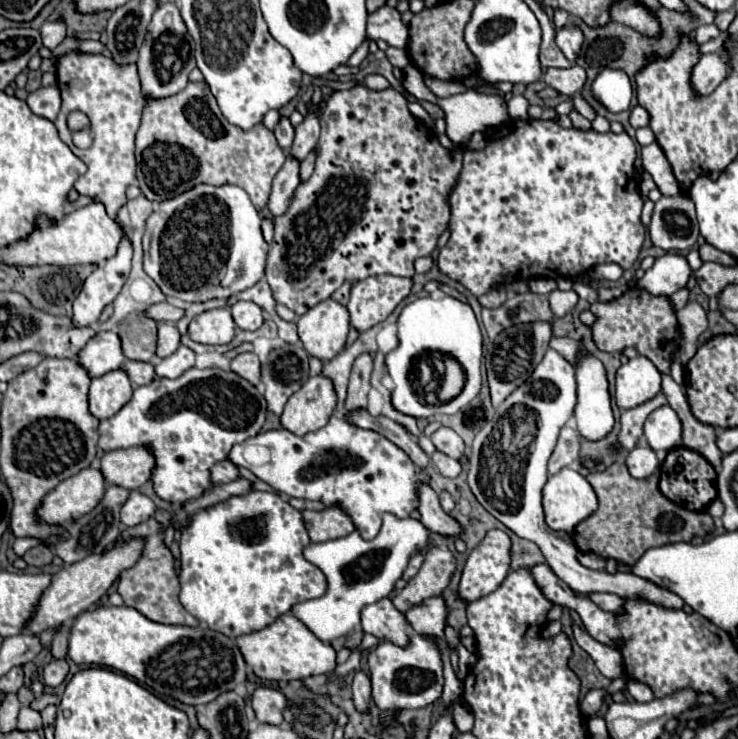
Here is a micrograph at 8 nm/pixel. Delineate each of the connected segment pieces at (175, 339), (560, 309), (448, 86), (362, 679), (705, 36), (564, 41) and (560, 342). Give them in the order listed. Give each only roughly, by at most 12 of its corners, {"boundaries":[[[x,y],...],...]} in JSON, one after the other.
{"boundaries":[[[173,323],[159,325],[157,355],[169,357],[179,349],[181,335]],[[551,291],[549,303],[555,317],[563,317],[577,305],[577,293]],[[425,75],[425,85],[437,95],[463,93],[467,87],[459,81],[441,81]],[[357,671],[353,689],[355,707],[365,711],[371,699],[371,681]],[[701,25],[695,41],[705,43],[719,35],[717,25]],[[569,25],[555,41],[571,63],[581,53],[583,33]],[[551,337],[549,347],[575,363],[579,341],[571,337]]]}

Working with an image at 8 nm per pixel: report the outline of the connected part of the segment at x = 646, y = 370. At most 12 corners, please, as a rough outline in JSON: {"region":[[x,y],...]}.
{"region":[[639,355],[619,367],[615,401],[637,407],[659,391],[661,373]]}

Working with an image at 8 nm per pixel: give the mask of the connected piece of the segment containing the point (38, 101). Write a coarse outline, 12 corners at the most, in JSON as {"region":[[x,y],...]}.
{"region":[[57,85],[41,87],[27,97],[35,115],[53,121],[61,109]]}

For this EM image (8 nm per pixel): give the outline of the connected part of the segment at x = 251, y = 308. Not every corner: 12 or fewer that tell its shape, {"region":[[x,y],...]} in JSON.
{"region":[[237,301],[231,307],[239,329],[257,331],[263,309]]}

